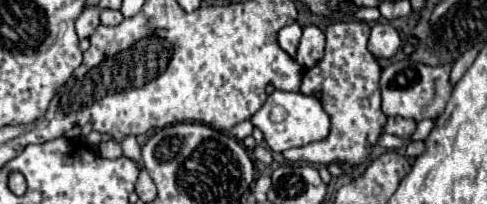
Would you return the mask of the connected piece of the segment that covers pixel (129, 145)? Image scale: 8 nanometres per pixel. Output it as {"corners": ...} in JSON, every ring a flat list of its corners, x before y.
{"corners":[[125,136,123,142,121,142,121,148,123,148,123,156,137,160,139,166,141,166,141,148,139,148,135,136]]}

